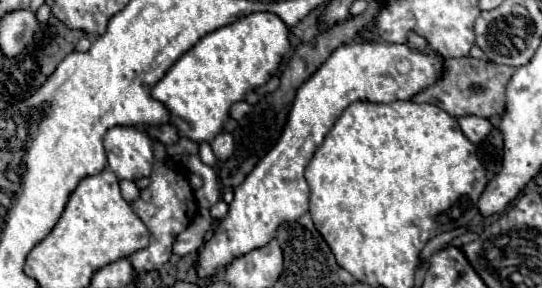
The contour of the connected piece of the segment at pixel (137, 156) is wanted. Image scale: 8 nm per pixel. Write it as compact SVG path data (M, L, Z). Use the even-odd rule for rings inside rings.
M114 127L104 139L108 167L118 179L136 181L148 177L154 167L152 139L134 127Z

